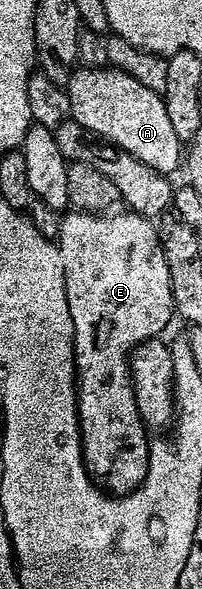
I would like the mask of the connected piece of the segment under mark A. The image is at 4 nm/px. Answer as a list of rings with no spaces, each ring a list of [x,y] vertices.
[[[102,65],[102,67],[78,66],[69,76],[67,84],[69,96],[69,114],[72,122],[78,123],[90,136],[106,143],[112,143],[120,151],[131,153],[143,165],[151,165],[160,175],[172,176],[172,171],[183,163],[183,141],[175,137],[175,129],[171,129],[171,121],[167,118],[167,105],[164,98],[156,95],[147,85],[135,81],[131,73],[123,73],[117,67]]]

